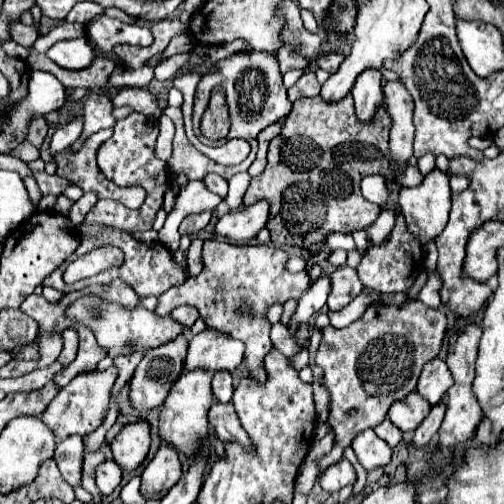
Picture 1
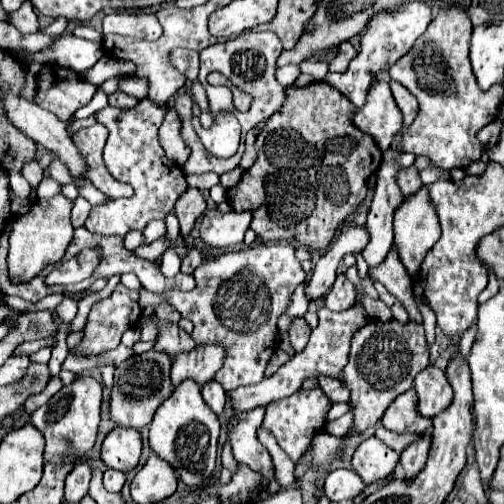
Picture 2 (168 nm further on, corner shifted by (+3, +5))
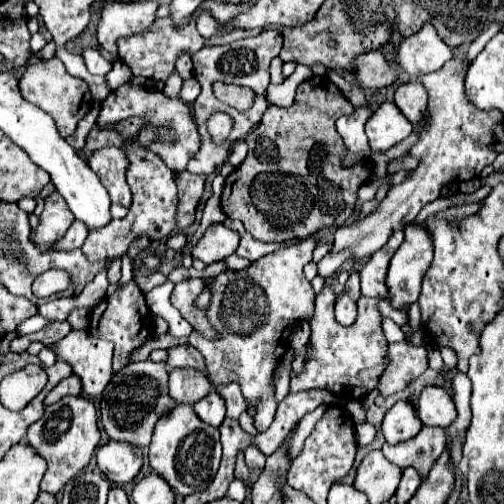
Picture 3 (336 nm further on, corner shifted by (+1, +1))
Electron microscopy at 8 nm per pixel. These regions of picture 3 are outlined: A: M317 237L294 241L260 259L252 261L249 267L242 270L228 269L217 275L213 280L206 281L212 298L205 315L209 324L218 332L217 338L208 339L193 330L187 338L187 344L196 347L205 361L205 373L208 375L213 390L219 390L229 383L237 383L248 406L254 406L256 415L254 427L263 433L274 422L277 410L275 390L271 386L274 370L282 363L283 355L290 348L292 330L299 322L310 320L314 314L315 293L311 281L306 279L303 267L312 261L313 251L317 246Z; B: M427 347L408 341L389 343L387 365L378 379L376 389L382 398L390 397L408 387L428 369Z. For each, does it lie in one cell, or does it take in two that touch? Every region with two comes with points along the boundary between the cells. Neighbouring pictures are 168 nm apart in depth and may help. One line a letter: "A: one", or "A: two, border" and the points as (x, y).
A: one
B: one

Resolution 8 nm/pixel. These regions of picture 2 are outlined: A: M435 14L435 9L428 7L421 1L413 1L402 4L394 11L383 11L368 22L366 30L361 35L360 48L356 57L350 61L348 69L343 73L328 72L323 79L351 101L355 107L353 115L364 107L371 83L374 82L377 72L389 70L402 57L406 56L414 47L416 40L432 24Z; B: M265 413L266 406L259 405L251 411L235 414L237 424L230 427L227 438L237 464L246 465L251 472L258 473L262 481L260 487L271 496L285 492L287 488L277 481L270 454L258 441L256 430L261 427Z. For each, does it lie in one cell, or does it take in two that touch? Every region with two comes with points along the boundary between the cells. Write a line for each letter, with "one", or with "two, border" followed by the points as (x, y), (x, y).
A: one
B: one

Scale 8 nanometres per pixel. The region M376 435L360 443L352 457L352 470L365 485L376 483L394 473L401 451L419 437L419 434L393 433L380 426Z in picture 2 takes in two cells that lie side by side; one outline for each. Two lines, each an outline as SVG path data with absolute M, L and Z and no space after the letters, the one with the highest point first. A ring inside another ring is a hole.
M380 426L376 428L375 437L382 441L383 444L388 445L390 449L393 449L395 453L401 454L401 451L404 451L408 445L413 444L413 441L419 437L419 434L401 434L393 433L388 431L388 429Z
M373 436L358 445L351 460L352 470L365 485L370 485L392 475L399 459L400 454Z

